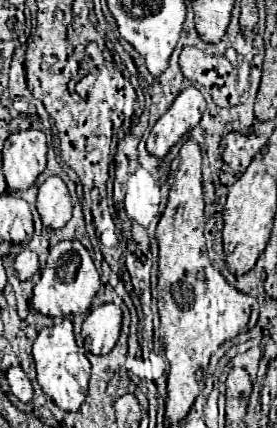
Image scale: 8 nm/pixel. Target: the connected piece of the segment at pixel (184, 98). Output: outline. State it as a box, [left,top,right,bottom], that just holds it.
[146,87,206,159]

